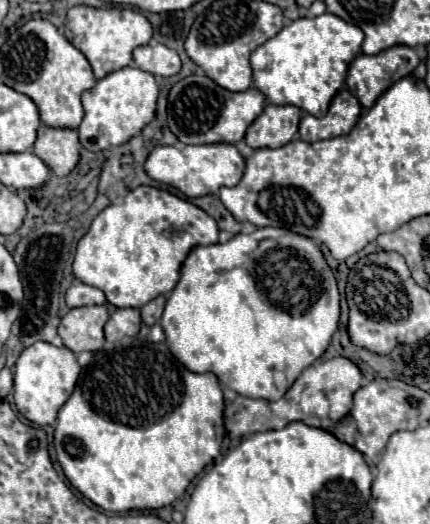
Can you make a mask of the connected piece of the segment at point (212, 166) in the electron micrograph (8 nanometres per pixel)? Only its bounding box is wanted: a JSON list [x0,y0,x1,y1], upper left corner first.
[146,141,244,198]

